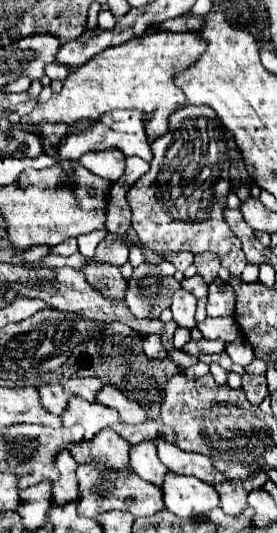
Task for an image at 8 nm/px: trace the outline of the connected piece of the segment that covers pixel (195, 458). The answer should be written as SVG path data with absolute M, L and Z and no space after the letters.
M164 436L156 438L156 448L158 458L168 470L176 470L180 474L192 474L208 484L214 484L214 480L218 480L218 470L214 468L208 456L198 452L184 452L176 444L168 442Z

